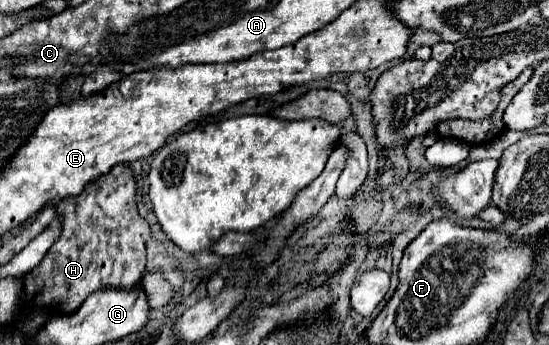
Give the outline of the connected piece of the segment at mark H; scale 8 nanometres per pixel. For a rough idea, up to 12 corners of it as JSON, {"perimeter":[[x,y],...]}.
{"perimeter":[[128,165],[62,199],[22,313],[140,285],[150,225]]}

